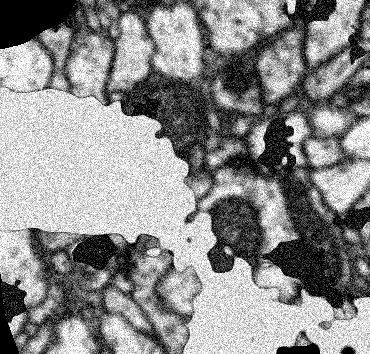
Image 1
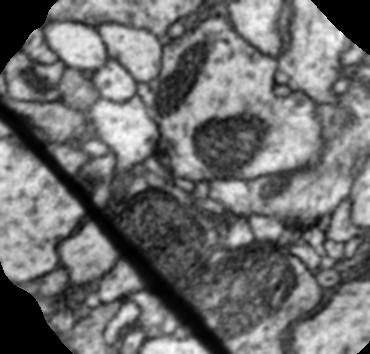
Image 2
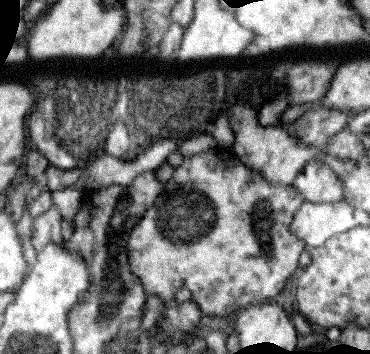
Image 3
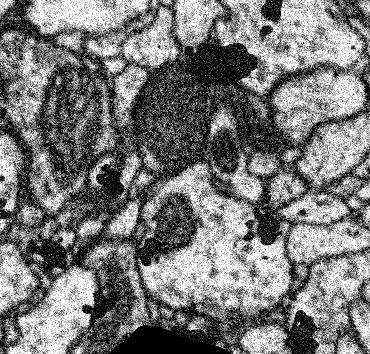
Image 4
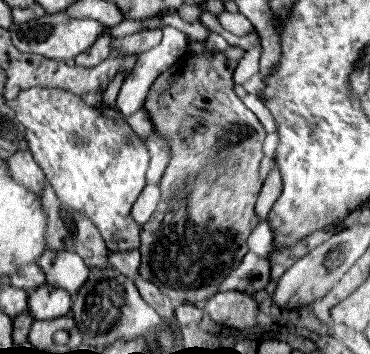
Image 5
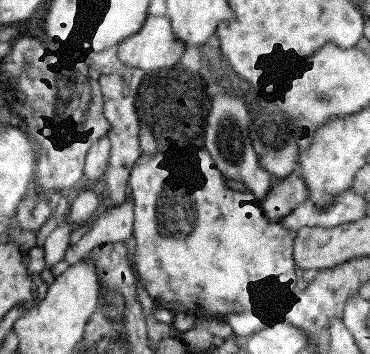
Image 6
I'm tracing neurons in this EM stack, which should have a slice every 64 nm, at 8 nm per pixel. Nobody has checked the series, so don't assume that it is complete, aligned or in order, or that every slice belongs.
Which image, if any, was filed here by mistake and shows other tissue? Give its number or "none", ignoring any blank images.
5

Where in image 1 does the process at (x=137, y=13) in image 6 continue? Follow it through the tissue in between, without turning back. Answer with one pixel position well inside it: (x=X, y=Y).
(x=13, y=74)

